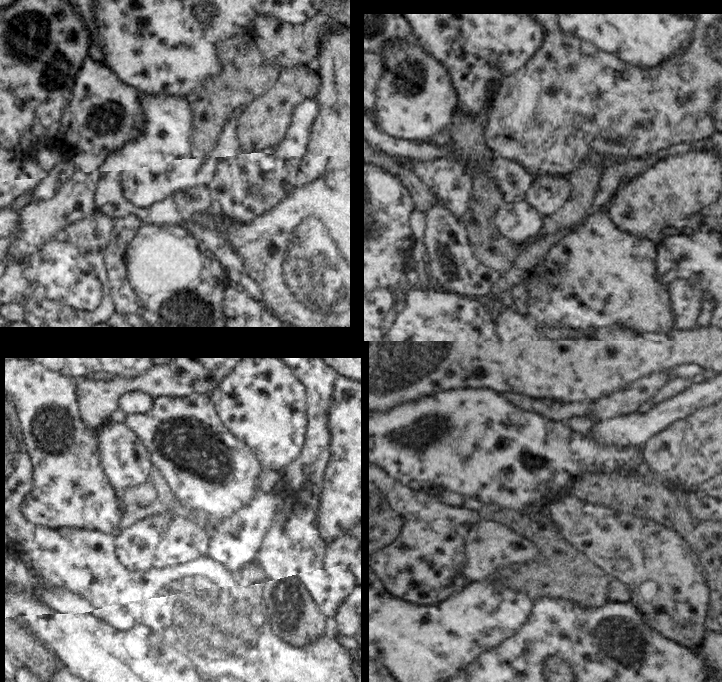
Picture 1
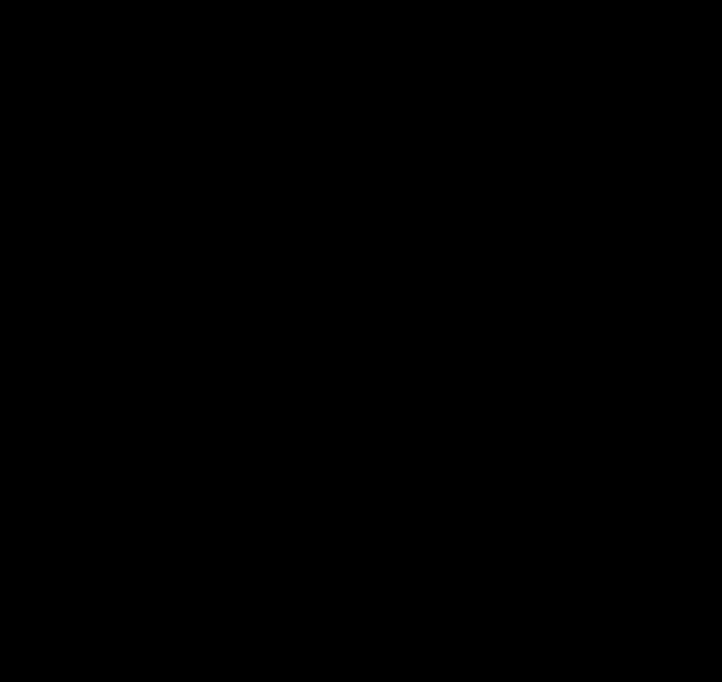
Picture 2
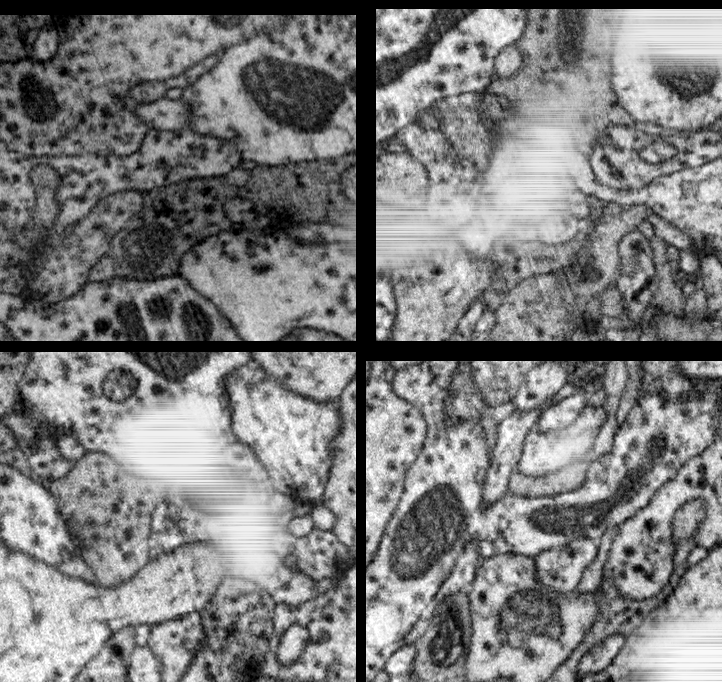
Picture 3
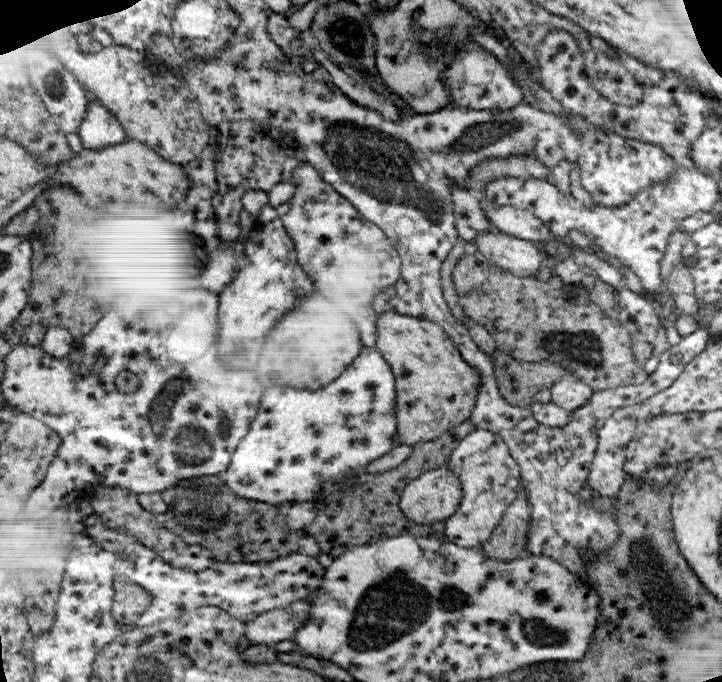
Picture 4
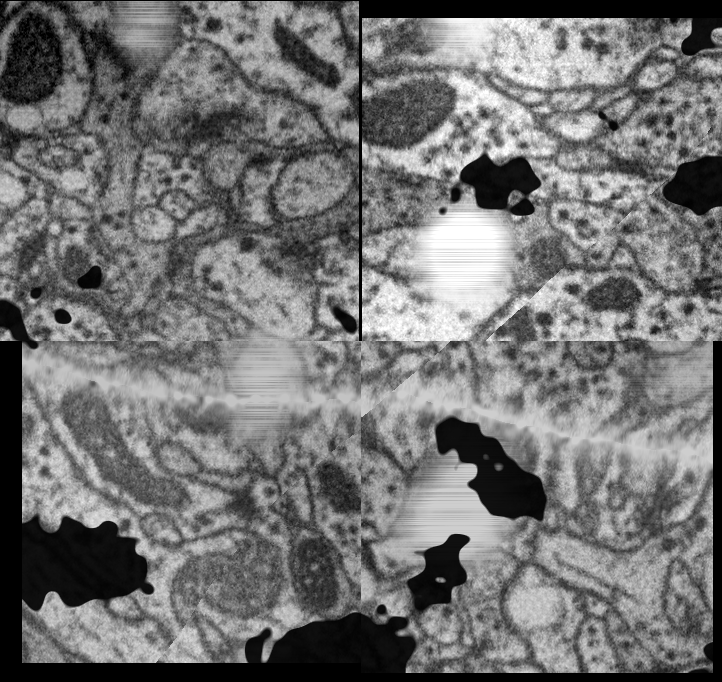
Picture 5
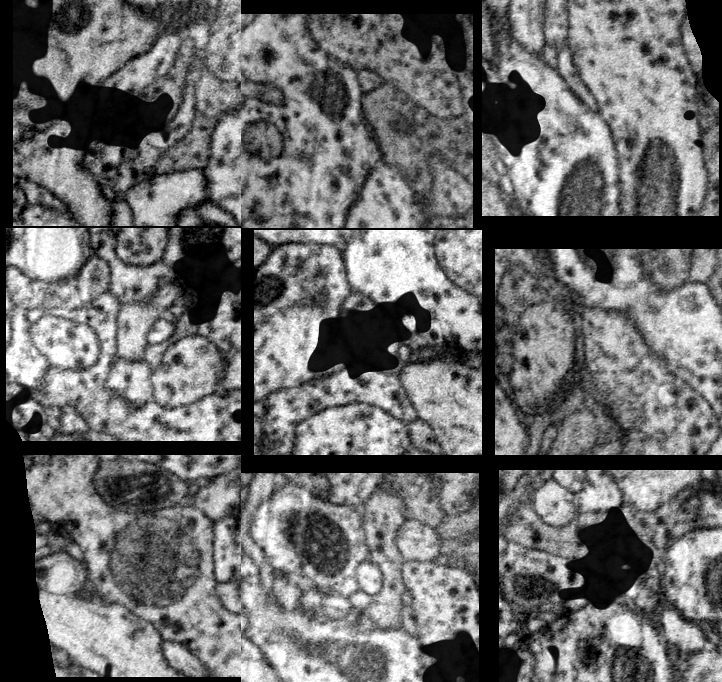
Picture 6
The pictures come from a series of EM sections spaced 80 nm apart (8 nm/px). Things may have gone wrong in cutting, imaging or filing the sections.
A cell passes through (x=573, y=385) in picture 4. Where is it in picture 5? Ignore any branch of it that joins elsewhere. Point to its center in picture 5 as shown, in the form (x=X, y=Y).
(x=153, y=224)

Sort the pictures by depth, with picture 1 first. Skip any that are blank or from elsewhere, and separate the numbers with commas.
1, 6, 5, 3, 4

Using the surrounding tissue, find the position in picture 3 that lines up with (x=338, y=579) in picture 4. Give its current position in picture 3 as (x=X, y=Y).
(x=256, y=138)

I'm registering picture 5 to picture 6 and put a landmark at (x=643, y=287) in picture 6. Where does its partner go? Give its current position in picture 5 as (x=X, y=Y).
(x=340, y=72)

